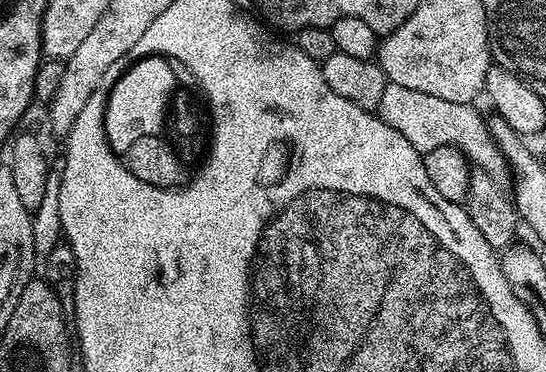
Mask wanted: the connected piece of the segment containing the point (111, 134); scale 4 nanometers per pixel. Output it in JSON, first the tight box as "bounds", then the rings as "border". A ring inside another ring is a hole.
{"bounds":[104,56,177,154],"border":[[[159,56],[141,57],[140,61],[134,63],[128,70],[126,68],[117,77],[107,95],[104,110],[104,133],[113,152],[123,154],[141,137],[161,133],[160,128],[166,124],[168,118],[166,106],[177,86],[175,73],[171,71],[167,59]]]}

